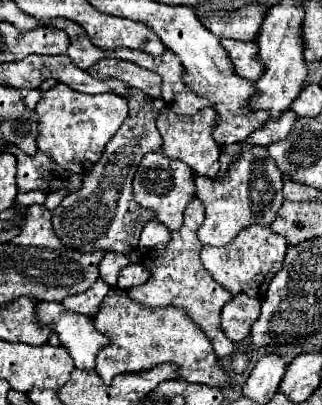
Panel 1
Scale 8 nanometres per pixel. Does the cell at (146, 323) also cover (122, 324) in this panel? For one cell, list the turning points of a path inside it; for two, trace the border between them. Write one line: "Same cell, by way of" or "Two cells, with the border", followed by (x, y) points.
Same cell, by way of (134, 322)

